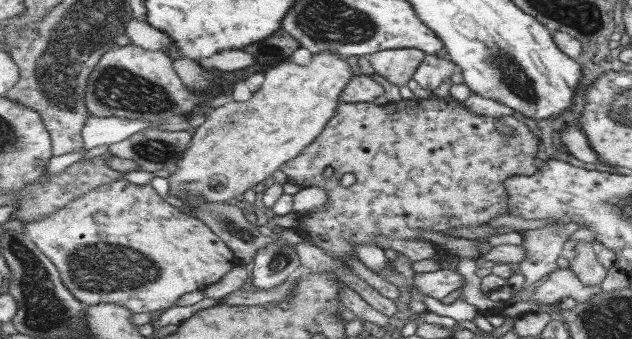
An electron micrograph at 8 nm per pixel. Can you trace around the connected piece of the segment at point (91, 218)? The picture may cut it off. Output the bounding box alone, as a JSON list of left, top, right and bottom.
[24,179,242,312]

